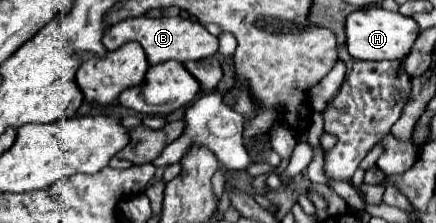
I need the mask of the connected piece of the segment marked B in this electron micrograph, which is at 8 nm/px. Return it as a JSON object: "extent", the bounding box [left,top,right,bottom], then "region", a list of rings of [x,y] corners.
{"extent":[101,16,219,64],"region":[[[149,16],[129,18],[129,20],[113,24],[105,32],[101,42],[107,50],[117,50],[131,40],[135,40],[143,46],[149,64],[159,64],[159,62],[165,62],[165,60],[177,60],[177,62],[201,60],[205,56],[213,56],[219,48],[217,36],[209,34],[203,24],[193,22],[191,18],[181,18],[181,16],[173,16],[173,18],[149,18]]]}

